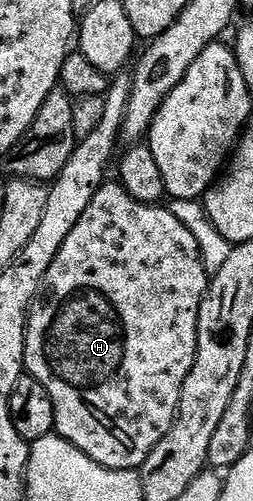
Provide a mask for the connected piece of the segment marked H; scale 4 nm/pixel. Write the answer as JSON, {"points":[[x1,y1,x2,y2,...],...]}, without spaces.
{"points":[[111,180,104,184,89,200,89,208,77,220,73,232,61,244,61,252,57,252,57,260,43,277,43,288,38,298,31,303,27,315,27,335,23,345,23,364,26,373,32,374,41,384,45,384,45,392,49,392,49,400,53,400,55,413,54,433,60,434,69,444,73,444,85,456,89,456,97,464,110,470,139,470,143,462,161,444,165,432,175,422,175,413,181,400,181,388,185,384,185,376,193,368,193,360,197,352,197,328,199,327,199,309,203,303,203,295,207,293,209,275,201,261,201,252,197,240,193,240,193,232,173,216,166,205,138,202,125,192,118,181]]}

